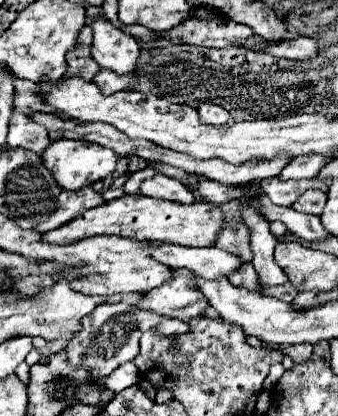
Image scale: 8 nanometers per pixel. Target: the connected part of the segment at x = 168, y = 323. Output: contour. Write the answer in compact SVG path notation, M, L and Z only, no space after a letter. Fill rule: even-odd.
M101 304L89 316L81 320L81 330L67 342L63 352L67 354L67 362L73 368L85 368L95 380L109 376L121 364L133 360L139 354L139 336L147 330L155 330L161 334L185 334L189 326L177 318L161 316L155 312L139 310L129 304Z

